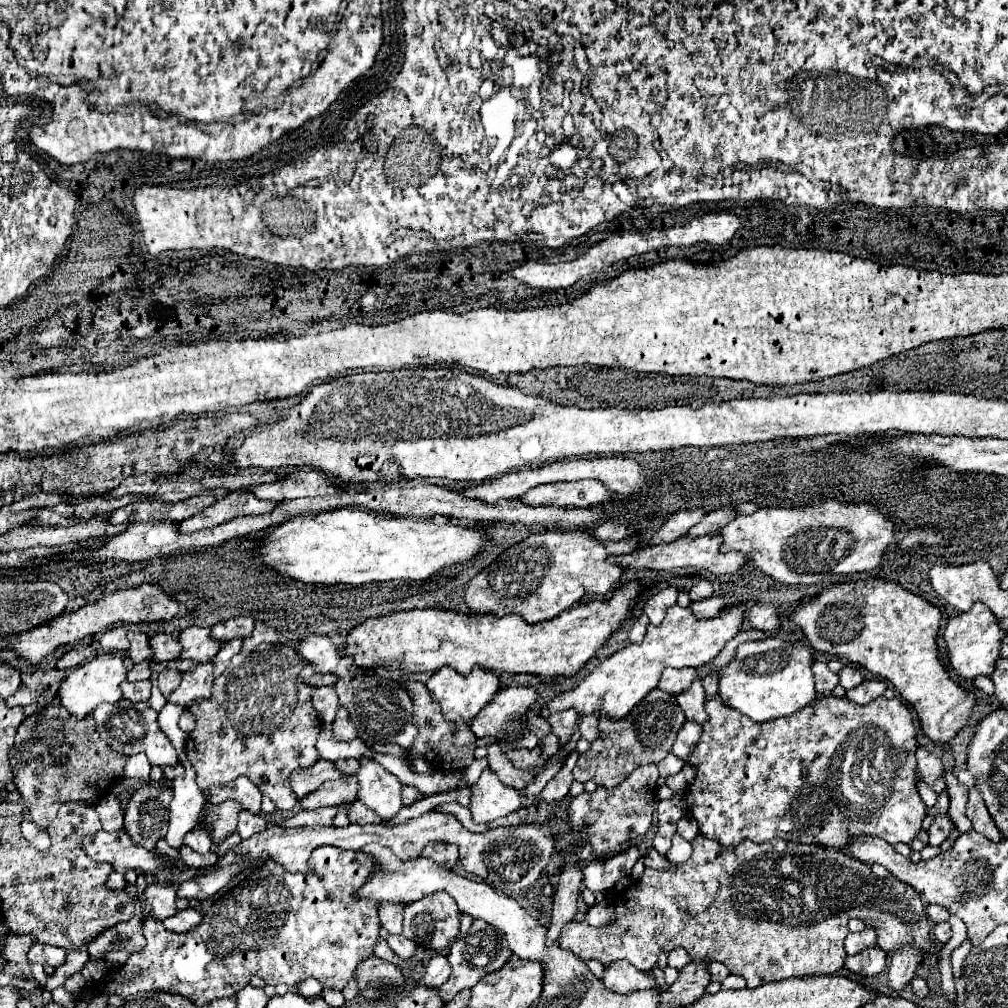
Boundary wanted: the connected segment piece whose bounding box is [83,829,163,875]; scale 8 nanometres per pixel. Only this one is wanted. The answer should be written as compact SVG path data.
M97 831L89 839L83 839L83 849L95 861L105 861L115 869L139 869L151 875L163 871L163 855L147 851L131 841L131 837L121 831Z

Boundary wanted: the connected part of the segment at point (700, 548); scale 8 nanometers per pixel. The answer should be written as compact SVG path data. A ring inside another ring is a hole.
M705 535L705 537L681 537L673 543L667 545L653 545L653 547L643 547L637 549L631 555L623 555L619 563L623 567L637 567L637 569L675 569L675 567L697 567L697 569L707 569L715 575L719 573L735 573L741 565L745 565L747 557L739 553L719 553L721 539L719 535Z

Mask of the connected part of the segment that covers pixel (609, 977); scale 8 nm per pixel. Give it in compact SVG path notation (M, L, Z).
M615 961L605 967L605 975L601 979L611 991L631 995L641 989L655 989L657 981L651 971L637 971L627 961Z

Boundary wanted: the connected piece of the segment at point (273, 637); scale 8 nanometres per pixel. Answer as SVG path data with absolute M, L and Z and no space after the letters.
M255 623L253 635L247 637L247 639L243 641L243 645L245 645L245 649L253 649L253 647L257 647L257 645L263 643L263 641L275 643L275 641L277 641L277 631L275 631L275 629L269 629L265 623Z

